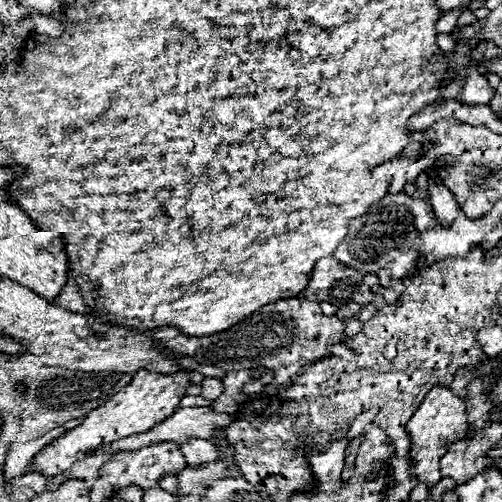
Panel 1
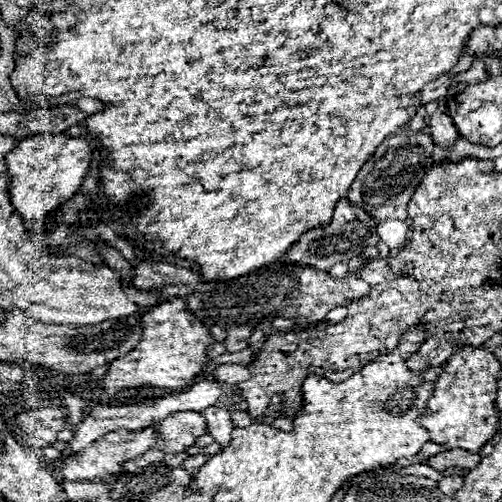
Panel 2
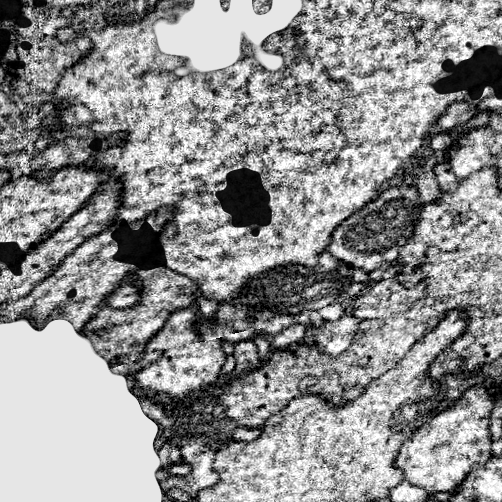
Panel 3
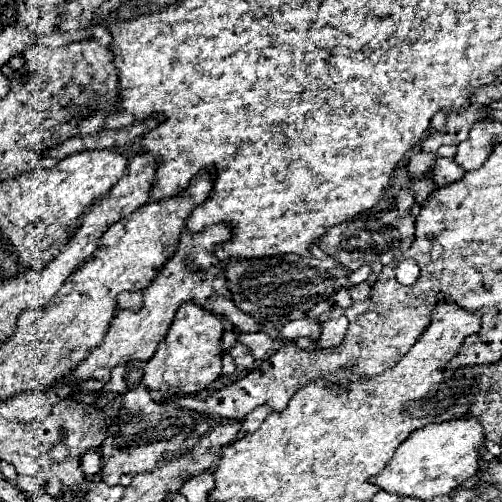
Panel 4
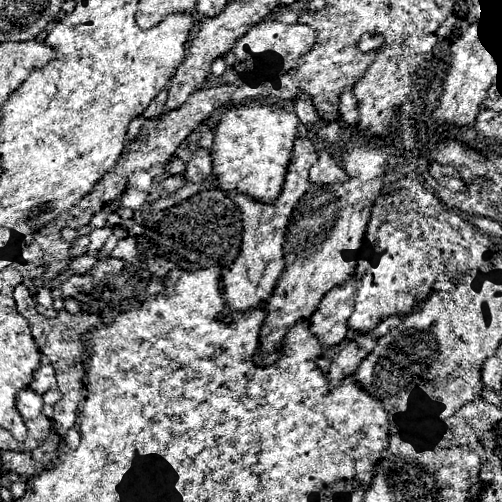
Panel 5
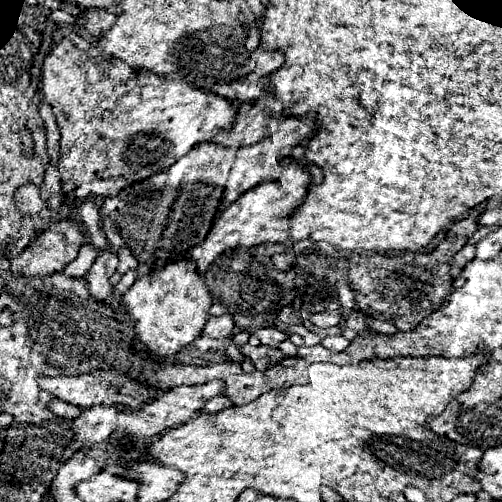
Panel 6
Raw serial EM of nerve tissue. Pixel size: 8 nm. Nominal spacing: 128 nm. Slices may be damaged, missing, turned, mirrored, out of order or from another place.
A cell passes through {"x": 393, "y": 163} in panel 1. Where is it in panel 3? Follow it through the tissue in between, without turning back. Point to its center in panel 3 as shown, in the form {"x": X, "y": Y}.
{"x": 459, "y": 113}

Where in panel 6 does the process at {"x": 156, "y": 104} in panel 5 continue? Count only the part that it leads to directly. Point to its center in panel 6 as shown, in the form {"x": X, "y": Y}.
{"x": 221, "y": 403}

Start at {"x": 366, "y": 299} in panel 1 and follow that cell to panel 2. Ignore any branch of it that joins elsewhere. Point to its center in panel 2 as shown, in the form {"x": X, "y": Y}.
{"x": 351, "y": 229}

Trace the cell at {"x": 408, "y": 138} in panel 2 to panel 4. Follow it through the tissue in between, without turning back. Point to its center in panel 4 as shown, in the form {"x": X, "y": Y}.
{"x": 380, "y": 237}

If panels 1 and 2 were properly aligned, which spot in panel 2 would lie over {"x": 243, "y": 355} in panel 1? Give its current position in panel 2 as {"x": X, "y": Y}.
{"x": 258, "y": 312}

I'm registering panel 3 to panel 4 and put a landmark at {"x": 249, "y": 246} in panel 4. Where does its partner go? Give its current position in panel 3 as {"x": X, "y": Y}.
{"x": 244, "y": 249}

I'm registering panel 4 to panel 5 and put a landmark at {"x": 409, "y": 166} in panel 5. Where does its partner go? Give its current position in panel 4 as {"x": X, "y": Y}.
{"x": 41, "y": 283}

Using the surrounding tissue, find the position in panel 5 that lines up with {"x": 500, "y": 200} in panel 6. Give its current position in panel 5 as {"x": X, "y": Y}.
{"x": 66, "y": 455}

